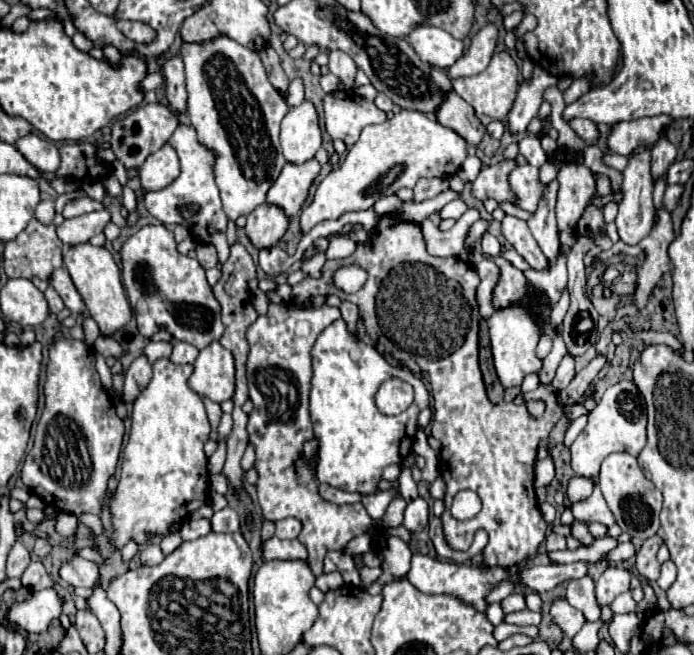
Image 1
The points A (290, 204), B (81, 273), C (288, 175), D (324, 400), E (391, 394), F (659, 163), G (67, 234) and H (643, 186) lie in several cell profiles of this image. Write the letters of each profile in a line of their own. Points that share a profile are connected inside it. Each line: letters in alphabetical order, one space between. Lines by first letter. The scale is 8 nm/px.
A C
B
D
E
F
G
H

